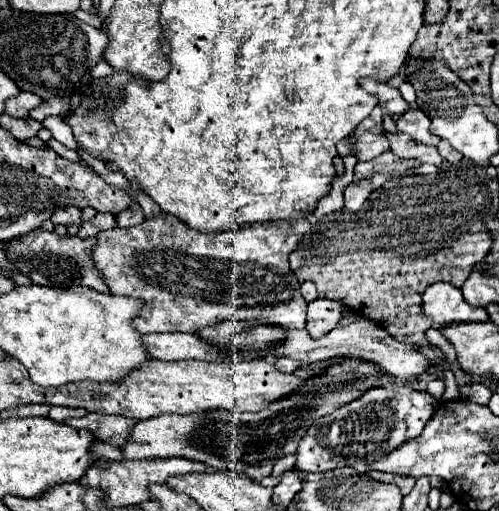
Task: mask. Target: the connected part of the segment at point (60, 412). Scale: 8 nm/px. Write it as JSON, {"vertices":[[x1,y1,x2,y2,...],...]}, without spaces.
{"vertices":[[53,406,49,412,49,418,55,422,63,422,67,418,81,418,85,414,85,410,81,408,63,408,63,406]]}

